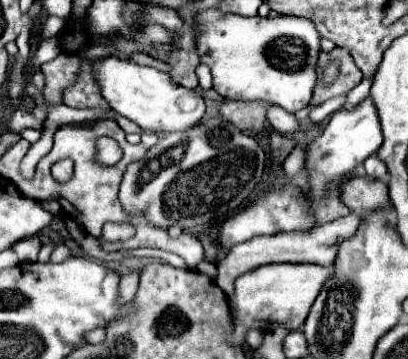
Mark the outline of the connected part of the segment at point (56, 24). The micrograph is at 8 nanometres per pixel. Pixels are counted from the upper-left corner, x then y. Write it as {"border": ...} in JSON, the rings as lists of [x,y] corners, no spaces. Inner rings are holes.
{"border":[[[49,16],[47,22],[43,24],[41,28],[41,34],[39,34],[39,40],[47,40],[47,38],[53,38],[61,32],[61,28],[65,26],[65,20],[63,18],[57,18],[57,16]]]}

